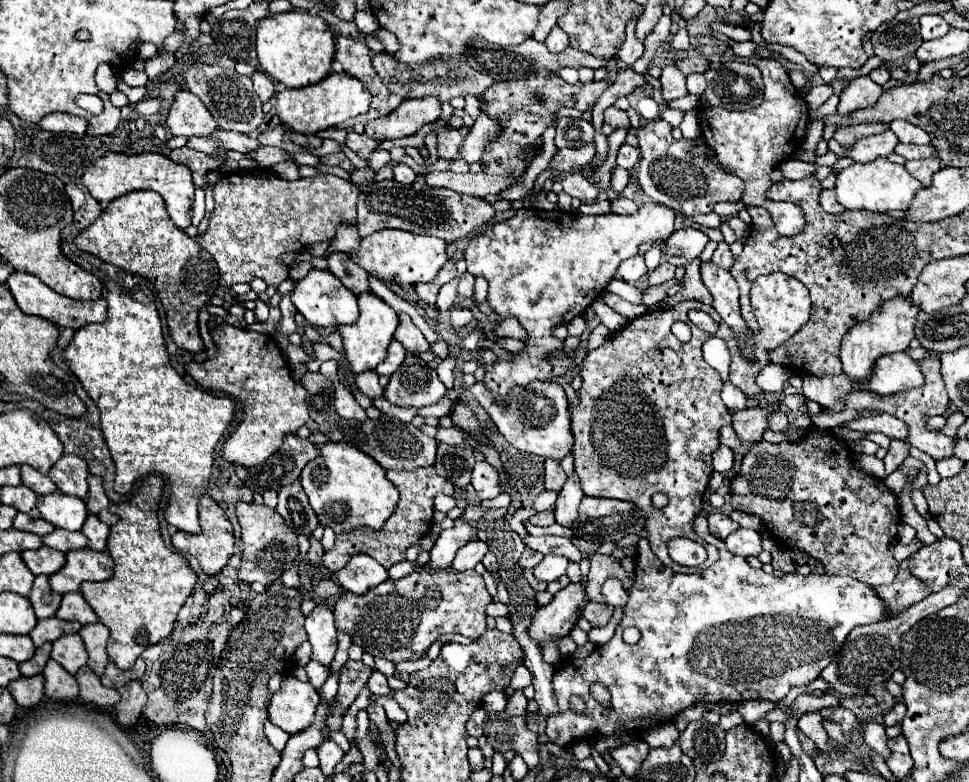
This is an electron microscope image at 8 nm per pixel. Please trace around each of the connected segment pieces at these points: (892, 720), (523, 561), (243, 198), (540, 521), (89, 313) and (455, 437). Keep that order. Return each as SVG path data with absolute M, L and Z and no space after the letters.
M897 703L889 713L885 713L885 725L889 727L889 725L895 725L895 723L901 723L903 715L905 715L905 705Z
M525 547L523 555L521 555L521 559L519 559L519 565L521 565L521 567L531 567L531 569L533 569L541 559L543 559L543 555L541 555L539 551L533 551L533 549Z
M253 169L249 173L233 173L225 175L213 189L215 197L215 209L209 219L207 231L197 237L197 243L207 249L227 283L227 287L235 283L251 283L255 277L263 279L267 285L279 285L287 279L287 267L277 263L279 255L283 253L297 253L317 241L331 241L335 237L335 227L341 221L357 221L357 195L359 187L351 185L345 179L339 179L335 175L317 175L309 179L297 179L287 181L277 177L271 169Z
M553 509L549 511L543 511L543 513L535 513L531 519L529 519L533 525L541 525L541 527L547 527L547 525L553 525L555 523L555 515L553 515Z
M11 273L9 281L7 281L7 287L11 289L19 309L27 315L37 315L37 317L43 317L47 321L51 321L53 325L57 327L71 327L71 329L79 329L83 325L89 325L89 323L103 323L107 319L107 301L103 297L95 299L95 301L75 301L75 299L67 299L59 293L55 293L53 289L49 289L43 281L35 279L33 275L29 273Z
M439 425L435 439L439 443L447 443L447 445L463 445L463 447L469 447L469 445L465 445L465 441L461 437L461 431L457 427L441 427Z

